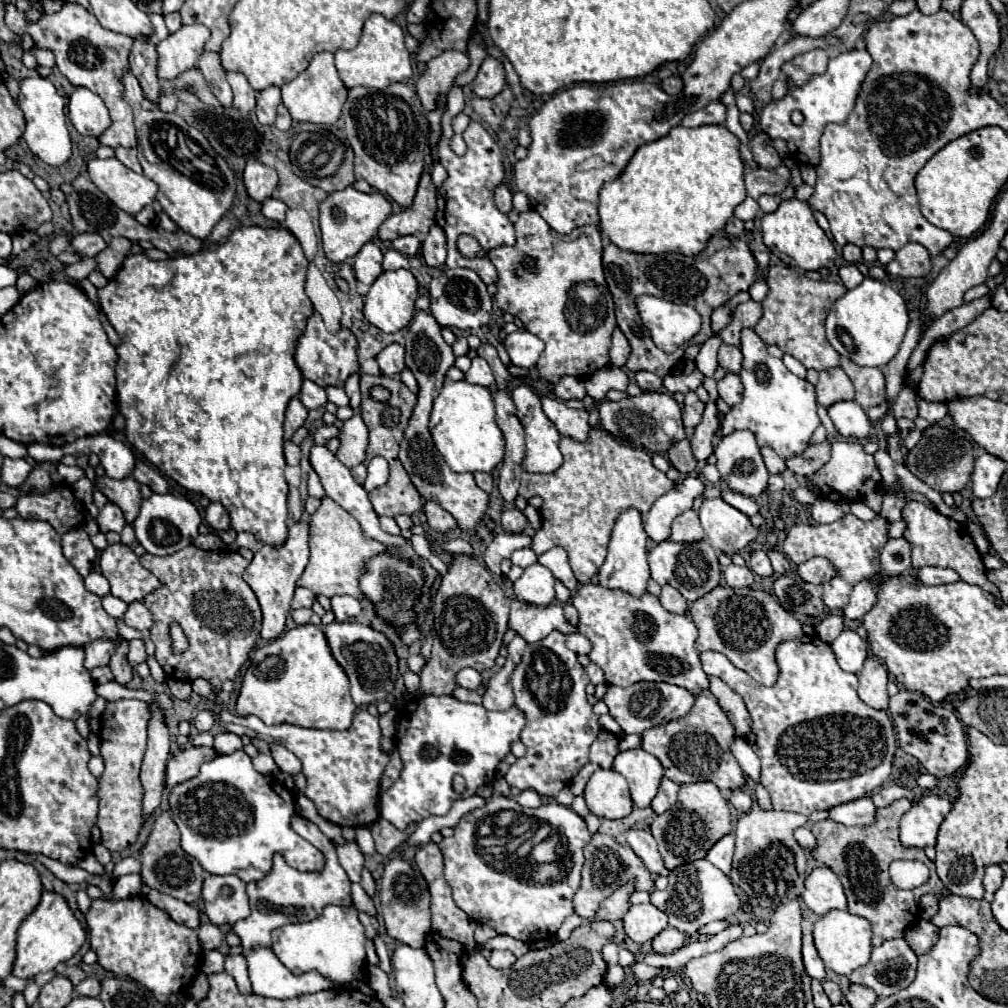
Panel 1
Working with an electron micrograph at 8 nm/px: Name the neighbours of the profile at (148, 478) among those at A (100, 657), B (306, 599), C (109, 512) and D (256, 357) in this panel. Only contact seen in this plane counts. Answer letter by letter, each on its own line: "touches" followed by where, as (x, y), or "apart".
A: apart
B: apart
C: apart
D: touches (156, 468)

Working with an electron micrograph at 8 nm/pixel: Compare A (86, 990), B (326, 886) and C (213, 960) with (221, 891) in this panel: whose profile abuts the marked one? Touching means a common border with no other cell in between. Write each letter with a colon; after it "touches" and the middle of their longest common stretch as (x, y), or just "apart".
A: apart
B: touches (249, 906)
C: apart

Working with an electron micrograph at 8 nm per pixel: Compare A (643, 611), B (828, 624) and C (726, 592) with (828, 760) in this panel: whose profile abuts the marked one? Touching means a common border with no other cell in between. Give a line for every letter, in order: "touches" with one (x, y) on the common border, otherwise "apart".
A: touches (701, 664)
B: touches (822, 639)
C: touches (746, 671)

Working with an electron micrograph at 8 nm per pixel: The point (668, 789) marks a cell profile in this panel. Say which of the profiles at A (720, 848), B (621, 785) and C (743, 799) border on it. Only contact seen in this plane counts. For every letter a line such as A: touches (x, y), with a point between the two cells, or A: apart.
A: apart
B: apart
C: apart

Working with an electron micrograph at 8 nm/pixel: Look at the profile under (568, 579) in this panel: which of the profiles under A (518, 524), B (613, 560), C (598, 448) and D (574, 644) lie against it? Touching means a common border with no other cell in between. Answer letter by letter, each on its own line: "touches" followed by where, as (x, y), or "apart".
A: apart
B: apart
C: touches (567, 557)
D: apart

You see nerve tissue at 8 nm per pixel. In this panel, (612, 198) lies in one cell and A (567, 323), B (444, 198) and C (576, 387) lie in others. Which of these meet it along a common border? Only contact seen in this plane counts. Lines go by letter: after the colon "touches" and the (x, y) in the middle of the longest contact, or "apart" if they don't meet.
A: touches (601, 231)
B: apart
C: apart

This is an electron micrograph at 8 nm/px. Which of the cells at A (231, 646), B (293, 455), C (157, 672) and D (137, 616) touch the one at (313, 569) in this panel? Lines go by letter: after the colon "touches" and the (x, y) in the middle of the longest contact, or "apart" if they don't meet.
A: apart
B: apart
C: apart
D: apart

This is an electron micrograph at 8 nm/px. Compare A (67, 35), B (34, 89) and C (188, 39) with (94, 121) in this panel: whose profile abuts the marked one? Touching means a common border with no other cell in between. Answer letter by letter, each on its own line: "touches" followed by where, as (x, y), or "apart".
A: touches (104, 104)
B: touches (65, 111)
C: apart

